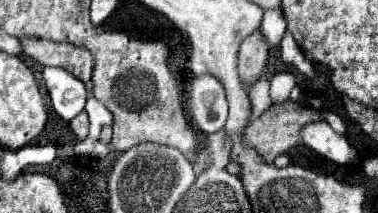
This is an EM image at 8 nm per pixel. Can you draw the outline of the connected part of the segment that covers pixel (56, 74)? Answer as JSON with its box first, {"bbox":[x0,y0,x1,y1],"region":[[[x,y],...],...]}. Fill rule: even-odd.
{"bbox":[42,67,88,121],"region":[[[44,67],[42,75],[48,87],[54,111],[64,121],[74,119],[86,105],[86,97],[88,97],[86,85],[74,75],[70,75],[68,71],[64,71],[62,67]]]}

